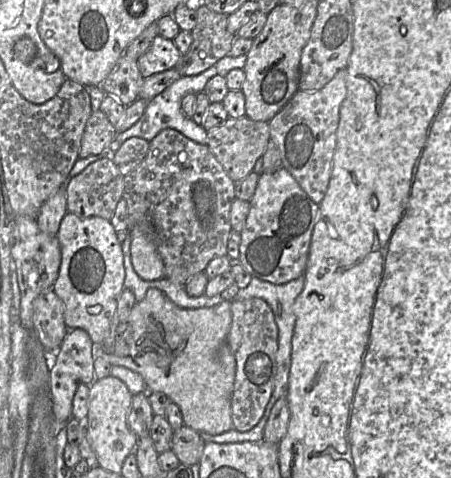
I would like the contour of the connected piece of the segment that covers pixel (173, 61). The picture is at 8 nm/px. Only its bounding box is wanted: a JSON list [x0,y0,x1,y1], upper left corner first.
[137,35,182,78]

